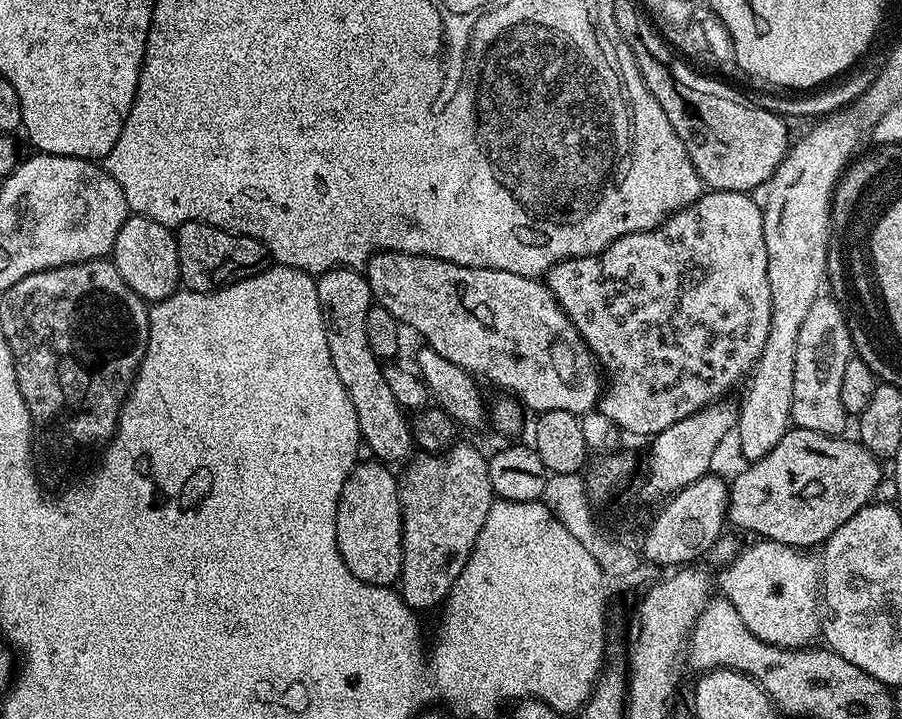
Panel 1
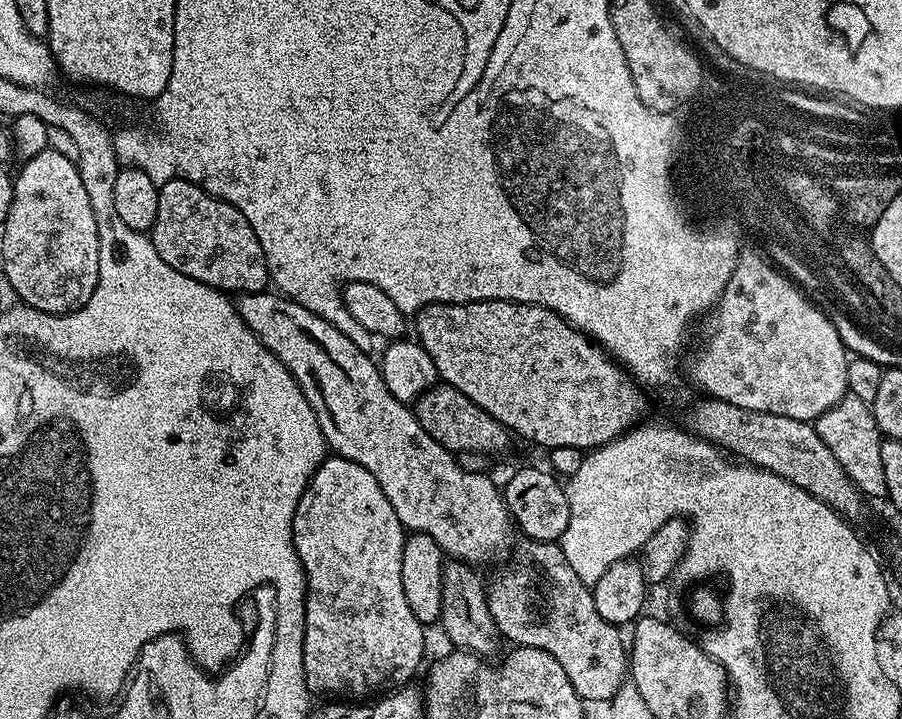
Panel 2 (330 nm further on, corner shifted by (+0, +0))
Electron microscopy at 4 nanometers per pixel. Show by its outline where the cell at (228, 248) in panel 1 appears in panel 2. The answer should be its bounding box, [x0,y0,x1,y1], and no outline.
[150,180,269,294]

